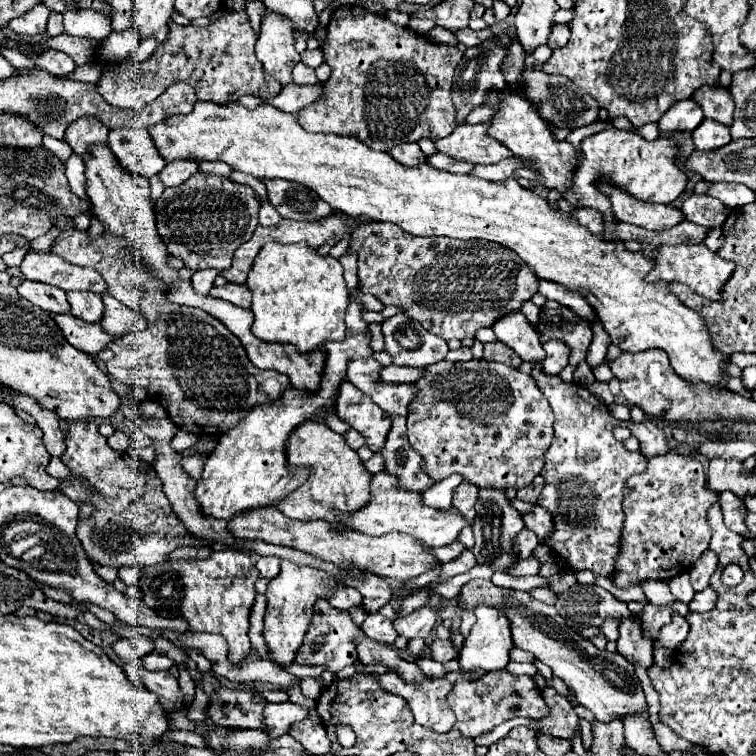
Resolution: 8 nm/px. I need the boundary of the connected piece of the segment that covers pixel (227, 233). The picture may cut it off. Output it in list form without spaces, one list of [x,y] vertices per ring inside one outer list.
[[[193,174],[179,188],[165,188],[155,202],[157,232],[167,252],[181,258],[193,272],[205,268],[221,272],[231,266],[233,252],[253,236],[259,208],[261,200],[255,196],[253,188],[233,184],[215,174]]]

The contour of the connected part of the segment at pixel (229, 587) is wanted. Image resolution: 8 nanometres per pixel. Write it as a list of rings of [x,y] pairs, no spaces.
[[[217,550],[213,552],[207,560],[169,560],[155,564],[151,568],[143,568],[145,574],[139,580],[139,586],[143,590],[143,600],[145,604],[155,610],[159,616],[179,616],[189,624],[191,632],[213,632],[225,636],[229,644],[229,660],[233,664],[239,664],[247,658],[251,644],[247,638],[249,632],[249,610],[255,600],[255,580],[259,578],[259,570],[253,566],[249,552],[247,550]]]

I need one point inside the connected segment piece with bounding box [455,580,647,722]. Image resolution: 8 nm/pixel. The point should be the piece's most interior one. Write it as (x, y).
(602, 681)

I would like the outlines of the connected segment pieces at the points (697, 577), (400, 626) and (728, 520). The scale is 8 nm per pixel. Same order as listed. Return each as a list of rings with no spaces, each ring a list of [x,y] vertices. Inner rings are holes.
[[[711,550],[703,552],[703,556],[689,570],[691,586],[693,586],[695,592],[701,592],[703,588],[709,586],[709,578],[715,572],[715,568],[717,568],[717,556]]]
[[[421,606],[407,616],[399,616],[393,626],[403,638],[427,638],[433,624],[439,620],[437,612],[429,606]]]
[[[721,492],[719,494],[719,504],[723,510],[723,518],[725,518],[725,526],[741,536],[745,536],[749,530],[745,526],[745,516],[747,516],[747,508],[745,502],[735,496],[733,492]]]

